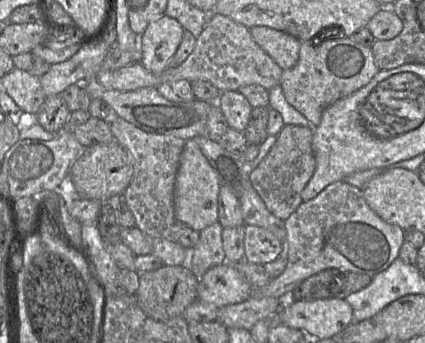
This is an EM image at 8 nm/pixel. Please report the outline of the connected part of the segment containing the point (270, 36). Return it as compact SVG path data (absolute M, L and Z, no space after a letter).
M265 26L249 29L255 43L284 71L296 65L300 41L282 31Z

